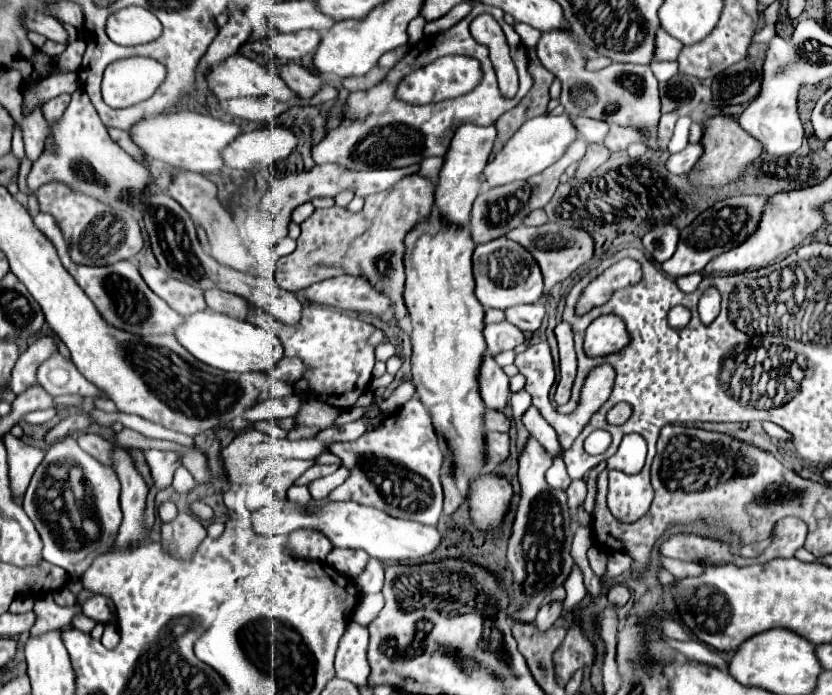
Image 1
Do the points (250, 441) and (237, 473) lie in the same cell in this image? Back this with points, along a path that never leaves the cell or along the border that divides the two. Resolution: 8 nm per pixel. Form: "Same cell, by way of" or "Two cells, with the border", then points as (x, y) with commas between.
Same cell, by way of (239, 454)

